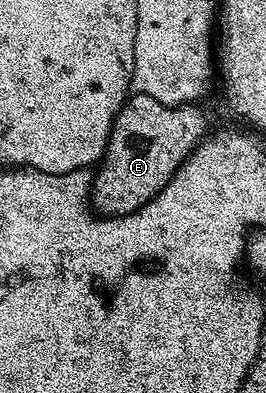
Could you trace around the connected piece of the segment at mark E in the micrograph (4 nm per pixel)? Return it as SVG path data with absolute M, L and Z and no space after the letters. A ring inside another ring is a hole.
M133 93L126 100L111 127L111 135L105 153L91 177L91 205L100 216L104 218L122 217L133 213L151 199L155 199L155 195L159 195L159 191L163 191L163 187L167 187L167 183L179 171L181 164L193 153L193 148L200 145L207 136L205 113L197 108L201 107L193 103L164 105L151 99L151 95L146 93Z

